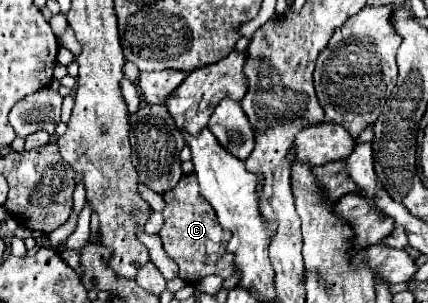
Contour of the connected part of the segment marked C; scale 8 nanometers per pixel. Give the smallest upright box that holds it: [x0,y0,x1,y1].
[160,174,234,284]

